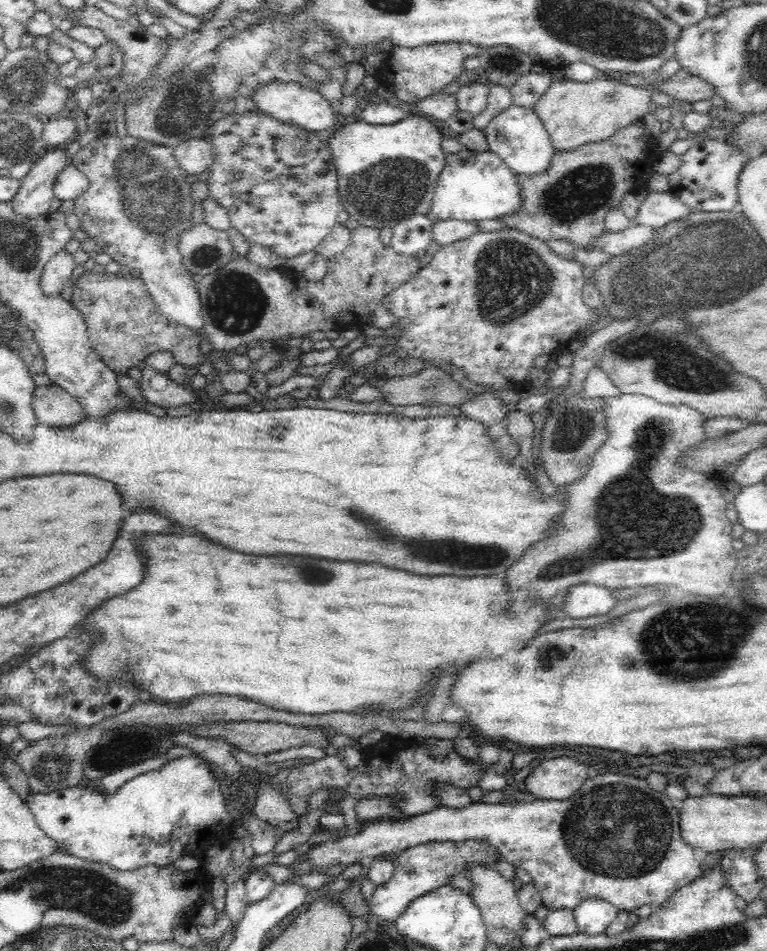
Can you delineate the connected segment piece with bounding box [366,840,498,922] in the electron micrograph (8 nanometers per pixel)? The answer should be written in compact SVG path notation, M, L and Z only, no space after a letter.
M467 840L464 842L427 842L409 849L405 849L395 860L394 876L388 879L385 884L376 886L376 890L366 902L374 919L378 921L396 921L400 914L416 901L440 886L449 884L449 877L464 875L464 862L475 860L481 862L488 868L494 868L495 861L494 847L482 841Z

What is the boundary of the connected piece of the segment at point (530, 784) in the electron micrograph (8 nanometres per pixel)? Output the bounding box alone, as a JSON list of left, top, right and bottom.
[525,756,590,801]

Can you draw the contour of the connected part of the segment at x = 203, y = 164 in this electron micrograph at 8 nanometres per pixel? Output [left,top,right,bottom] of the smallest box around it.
[172,136,214,177]

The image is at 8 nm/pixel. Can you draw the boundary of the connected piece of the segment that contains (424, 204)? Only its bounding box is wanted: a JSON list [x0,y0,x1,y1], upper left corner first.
[327,114,445,230]

